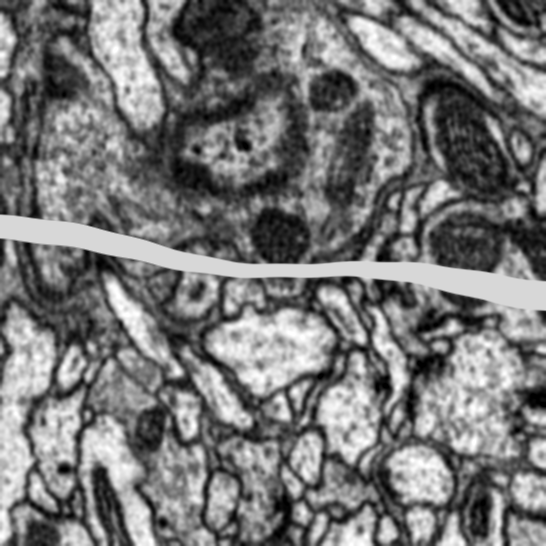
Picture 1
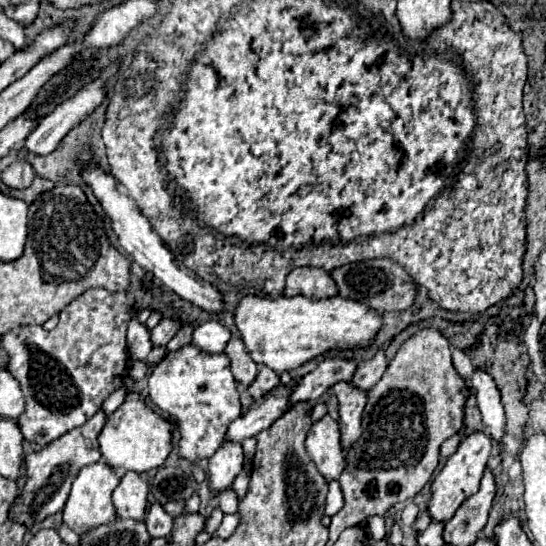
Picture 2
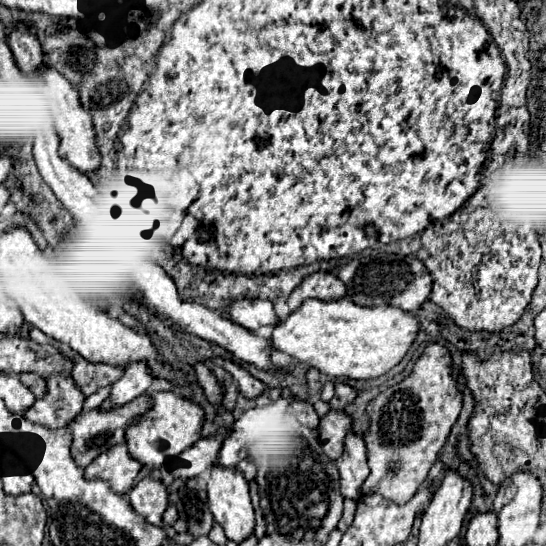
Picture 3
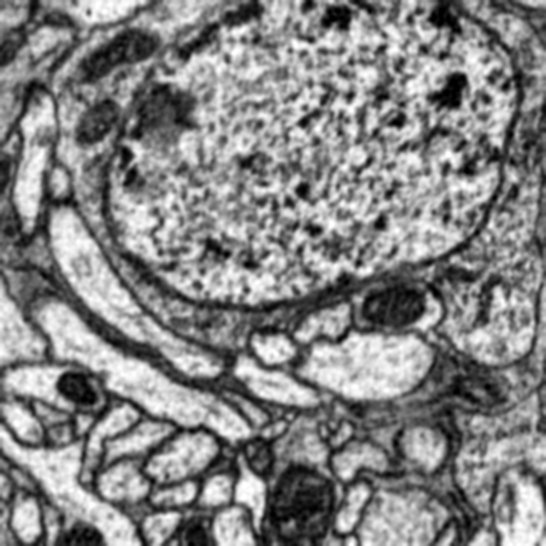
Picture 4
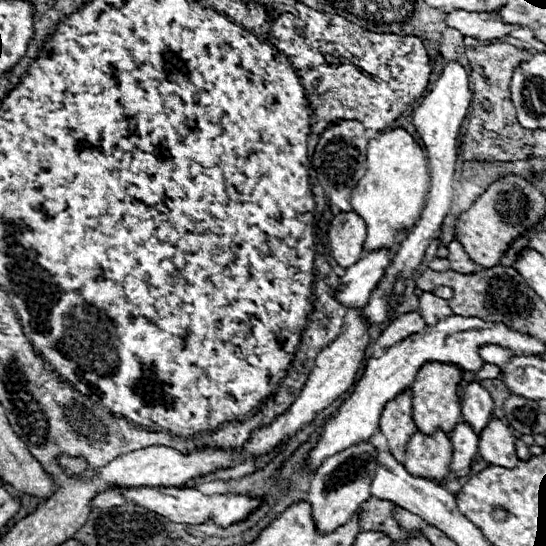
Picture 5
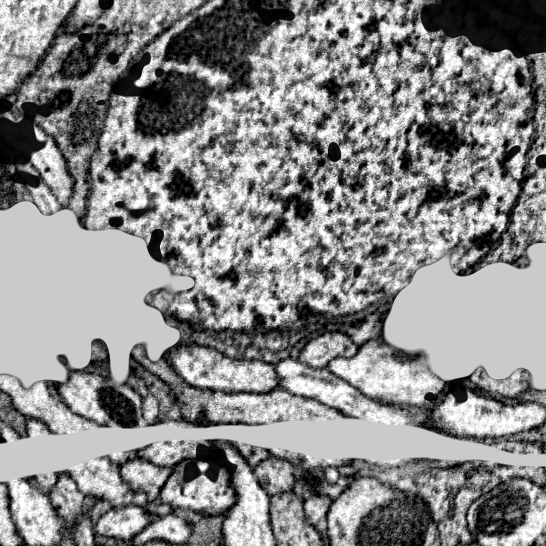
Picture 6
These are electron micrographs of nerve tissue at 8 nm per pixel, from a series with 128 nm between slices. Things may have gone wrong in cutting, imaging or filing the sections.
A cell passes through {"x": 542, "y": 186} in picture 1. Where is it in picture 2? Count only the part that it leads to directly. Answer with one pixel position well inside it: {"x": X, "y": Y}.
{"x": 10, "y": 218}

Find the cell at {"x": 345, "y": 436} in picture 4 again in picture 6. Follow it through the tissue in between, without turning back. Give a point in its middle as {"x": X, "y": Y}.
{"x": 317, "y": 508}

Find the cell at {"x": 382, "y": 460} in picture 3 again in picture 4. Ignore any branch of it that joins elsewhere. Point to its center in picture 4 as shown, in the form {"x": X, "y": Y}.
{"x": 427, "y": 447}

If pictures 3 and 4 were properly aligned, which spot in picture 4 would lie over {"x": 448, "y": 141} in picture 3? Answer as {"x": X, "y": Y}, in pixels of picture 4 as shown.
{"x": 453, "y": 166}

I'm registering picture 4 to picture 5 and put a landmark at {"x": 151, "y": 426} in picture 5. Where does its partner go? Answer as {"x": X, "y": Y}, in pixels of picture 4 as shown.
{"x": 94, "y": 194}

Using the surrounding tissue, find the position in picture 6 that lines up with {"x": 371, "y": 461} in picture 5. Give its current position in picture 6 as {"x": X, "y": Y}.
{"x": 112, "y": 412}

